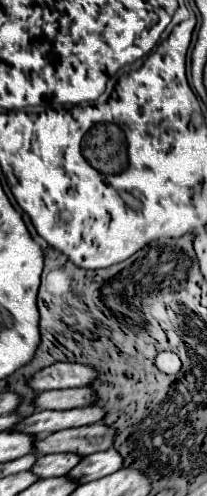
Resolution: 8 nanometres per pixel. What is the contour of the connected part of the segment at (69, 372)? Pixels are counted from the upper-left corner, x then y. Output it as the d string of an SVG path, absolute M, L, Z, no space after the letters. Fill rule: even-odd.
M57 361L57 363L41 369L39 373L35 373L29 383L37 391L49 391L49 389L85 387L85 385L91 385L97 377L99 377L99 371L93 369L91 365Z

